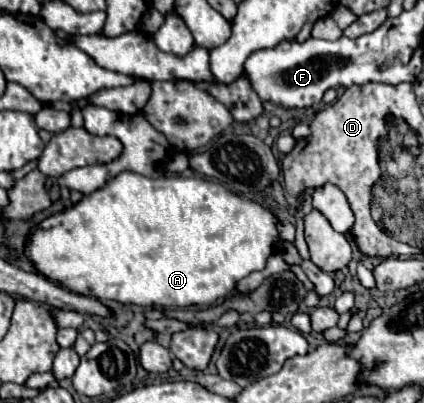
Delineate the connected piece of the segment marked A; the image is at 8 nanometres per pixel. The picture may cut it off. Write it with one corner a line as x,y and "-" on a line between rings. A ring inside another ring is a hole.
123,172
107,182
103,190
87,194
63,214
37,224
29,236
25,254
41,274
83,296
161,308
205,306
231,294
235,284
251,272
265,268
275,248
279,250
281,238
277,224
279,218
273,212
217,182
195,176
147,178
135,172

